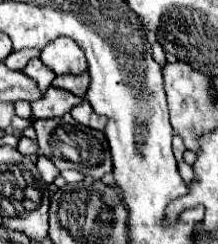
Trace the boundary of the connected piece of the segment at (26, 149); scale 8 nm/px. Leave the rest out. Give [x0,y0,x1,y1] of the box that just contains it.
[17,136,39,158]

